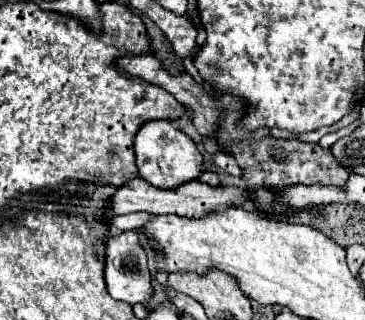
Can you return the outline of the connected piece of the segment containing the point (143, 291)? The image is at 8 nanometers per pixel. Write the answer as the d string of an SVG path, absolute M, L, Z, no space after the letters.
M136 230L122 232L116 238L106 242L106 260L104 260L104 280L108 294L114 300L122 300L128 304L144 304L152 296L152 274L148 270L148 258L140 244L140 236Z

